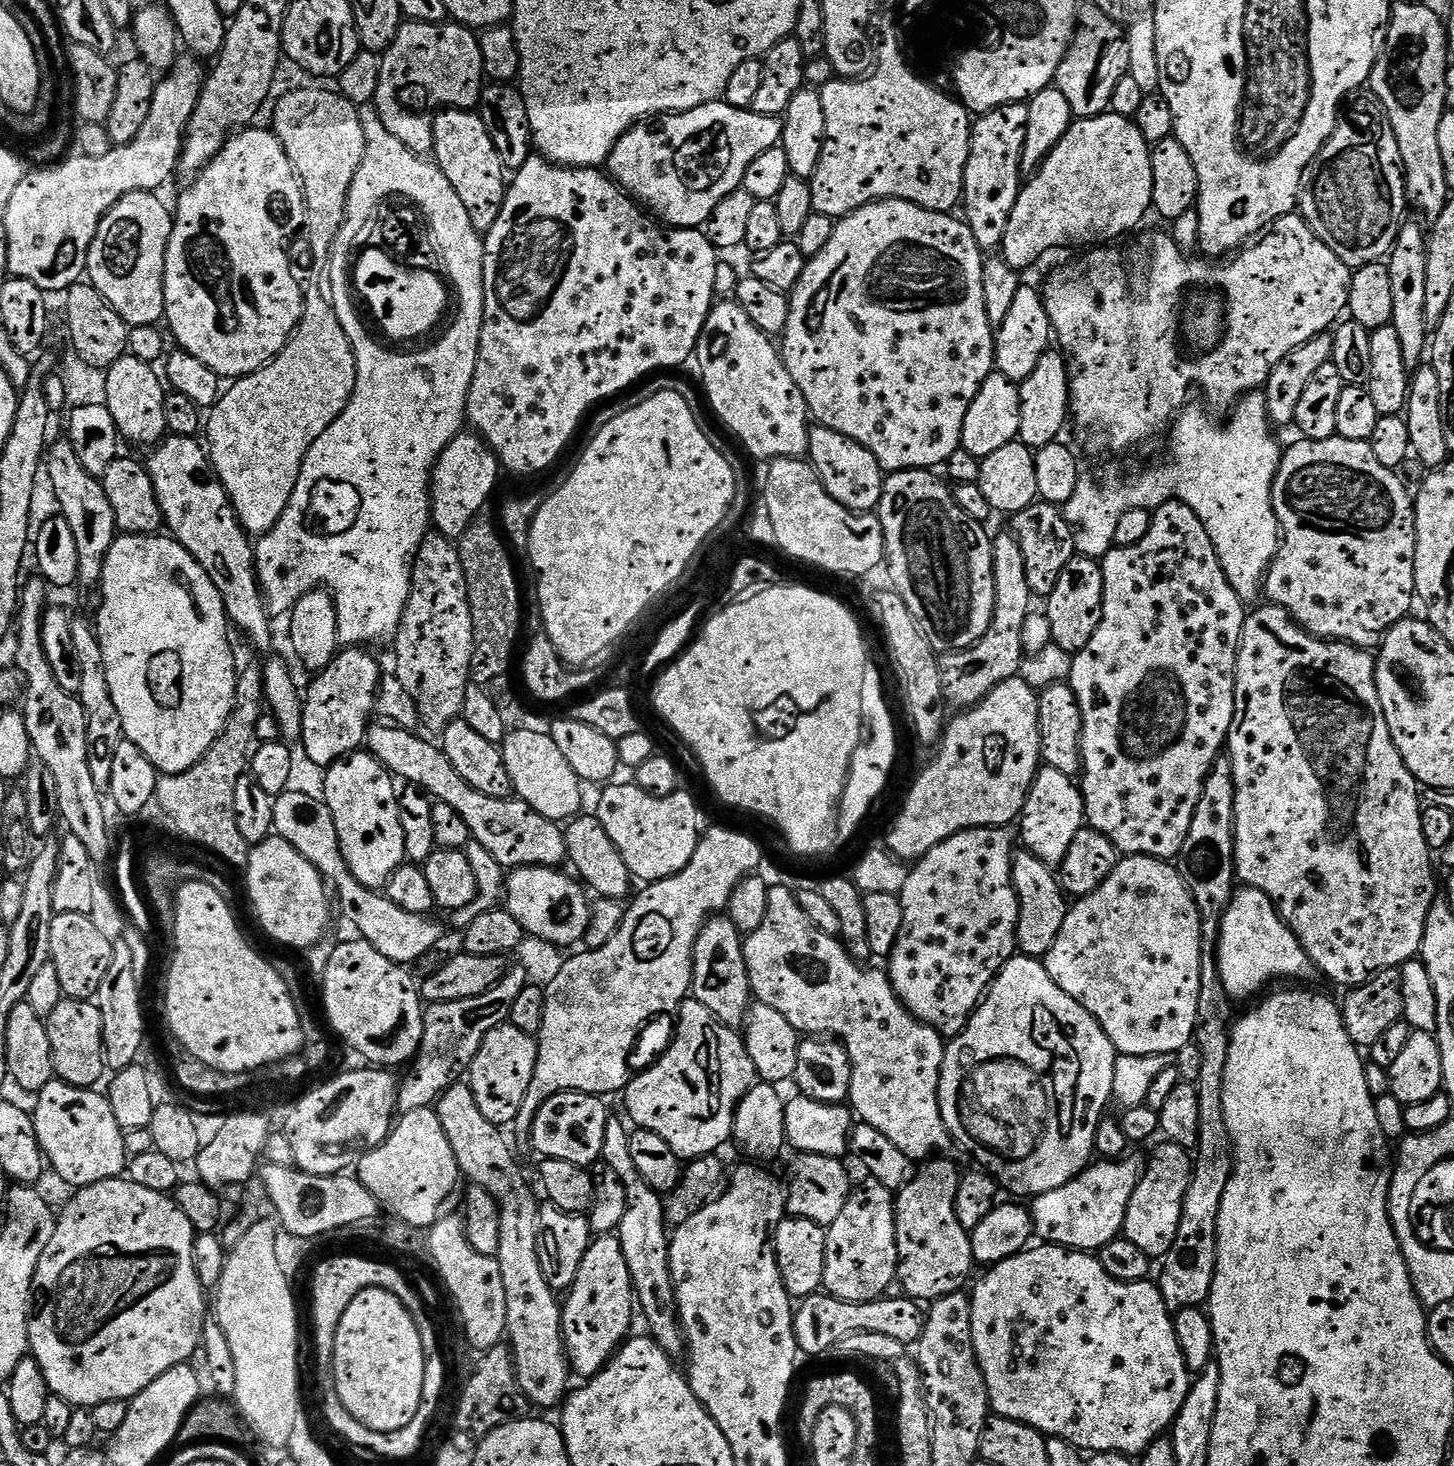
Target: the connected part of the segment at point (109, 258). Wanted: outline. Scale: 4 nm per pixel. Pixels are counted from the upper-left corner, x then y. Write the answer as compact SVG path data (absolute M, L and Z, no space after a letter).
M151 192L126 194L102 218L88 255L87 279L129 326L159 325L164 315L164 263L173 213Z

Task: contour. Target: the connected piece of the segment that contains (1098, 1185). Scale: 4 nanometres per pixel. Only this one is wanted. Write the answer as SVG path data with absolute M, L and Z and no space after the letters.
M1121 1158L1101 1159L1100 1164L1096 1163L1089 1163L1066 1186L1058 1186L1058 1190L1050 1190L1031 1201L1035 1235L1041 1236L1044 1244L1095 1253L1123 1233L1126 1212L1140 1181L1141 1161L1139 1164L1136 1160Z

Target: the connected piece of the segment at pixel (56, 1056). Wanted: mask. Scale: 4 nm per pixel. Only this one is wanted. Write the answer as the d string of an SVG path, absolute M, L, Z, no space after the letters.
M65 998L58 1002L58 1006L54 1006L54 1014L46 1018L46 1023L50 1034L53 1073L75 1088L95 1089L96 1083L100 1079L103 1081L106 1073L99 1003Z

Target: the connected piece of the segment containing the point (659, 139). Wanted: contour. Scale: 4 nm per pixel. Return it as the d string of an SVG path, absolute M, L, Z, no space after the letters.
M723 102L700 104L697 108L691 108L689 112L664 114L659 118L653 119L651 122L637 122L633 124L630 131L622 134L622 138L618 138L614 150L608 156L606 168L612 179L615 180L629 196L639 201L653 217L659 218L665 225L674 228L695 228L700 230L707 225L710 214L714 214L714 206L718 206L718 202L722 202L722 198L726 198L726 194L736 191L737 188L743 185L746 166L750 166L750 162L754 162L754 158L758 158L758 154L766 154L766 150L777 147L777 145L781 143L783 135L784 121L779 116L763 116L747 108L735 108Z

